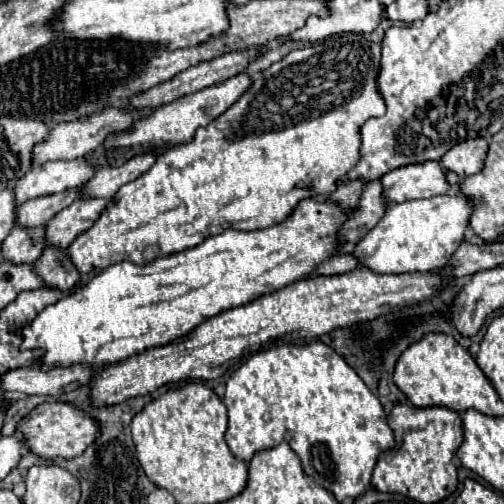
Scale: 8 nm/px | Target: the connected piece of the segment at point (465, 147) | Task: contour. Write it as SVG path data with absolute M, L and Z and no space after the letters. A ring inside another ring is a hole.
M483 137L477 139L467 139L451 147L443 157L441 165L445 171L453 171L459 177L469 177L475 175L483 169L483 159L487 153L487 141Z

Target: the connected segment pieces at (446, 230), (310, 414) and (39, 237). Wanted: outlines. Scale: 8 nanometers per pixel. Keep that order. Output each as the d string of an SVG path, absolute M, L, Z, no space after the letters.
M439 195L389 205L379 223L357 241L351 255L359 261L359 267L367 267L379 275L435 271L445 267L457 251L469 217L471 203L463 195Z
M313 341L305 347L281 345L255 353L231 373L223 403L229 415L225 441L237 459L249 463L255 453L273 449L281 441L287 441L301 459L305 475L313 477L319 487L329 489L339 503L347 497L361 497L371 487L371 473L381 453L395 447L395 437L387 425L387 415L379 399L331 347L319 341Z
M15 227L1 245L1 255L5 261L35 263L45 251L45 227Z

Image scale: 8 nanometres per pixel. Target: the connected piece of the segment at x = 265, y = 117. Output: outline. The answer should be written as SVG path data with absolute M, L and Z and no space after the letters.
M343 33L343 35L333 35L317 45L311 47L303 47L303 49L295 49L291 51L285 59L273 63L267 71L263 71L259 77L253 79L251 87L237 99L237 103L233 103L223 115L219 115L215 121L211 121L207 127L197 129L195 137L187 143L179 143L175 147L169 147L165 153L161 153L155 161L155 165L141 175L139 179L123 185L117 193L113 203L109 205L109 209L99 217L99 221L85 233L81 233L69 247L67 253L71 257L71 261L75 263L75 267L79 269L79 273L91 273L93 269L107 269L107 265L113 265L115 261L133 261L133 263L141 263L143 251L151 245L157 245L161 249L161 255L171 255L171 253L179 253L183 249L195 247L199 243L203 243L209 235L217 235L229 227L239 229L239 231L255 231L255 229L265 229L271 227L275 223L281 223L293 209L295 205L305 197L305 189L315 185L317 189L327 189L329 193L335 191L335 181L345 177L349 173L349 169L353 169L353 165L359 161L359 127L371 119L371 117L381 117L385 113L385 103L377 91L375 79L377 79L377 71L379 71L379 59L381 59L381 45L379 43L371 43L367 39L363 39L357 33Z

